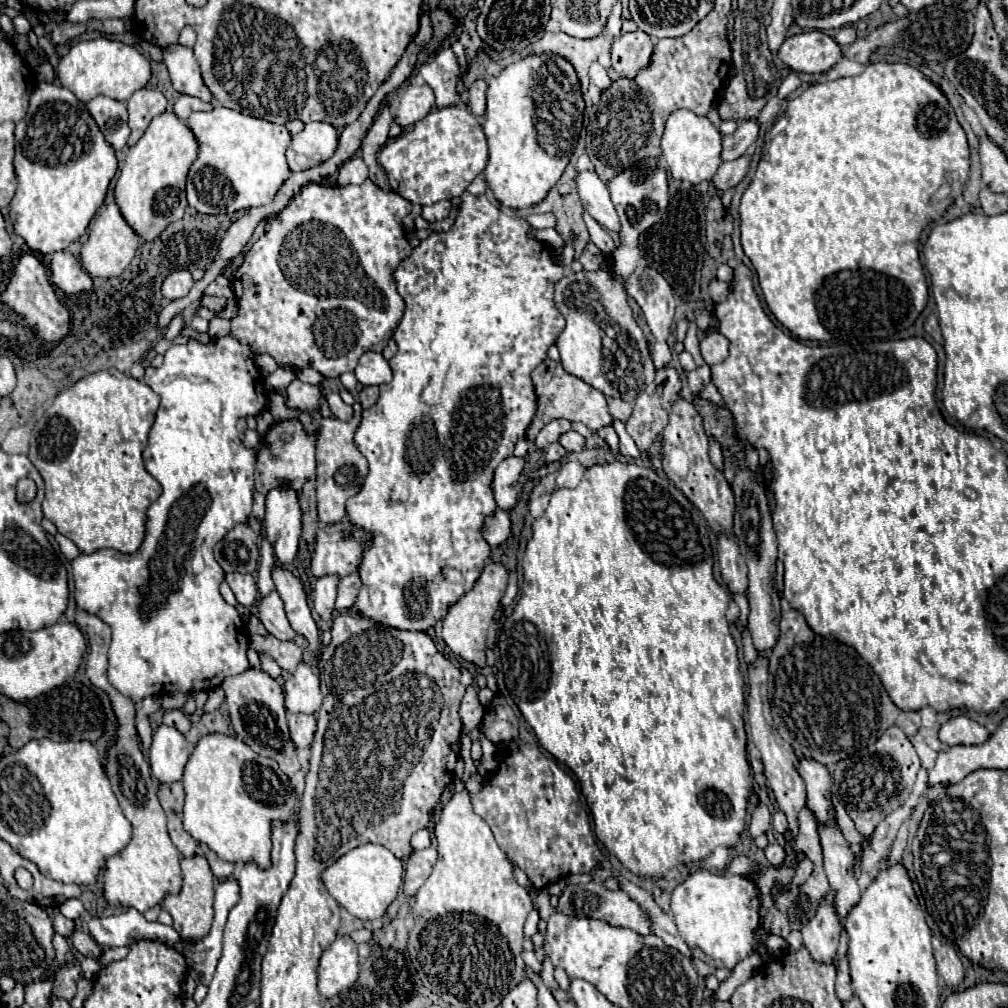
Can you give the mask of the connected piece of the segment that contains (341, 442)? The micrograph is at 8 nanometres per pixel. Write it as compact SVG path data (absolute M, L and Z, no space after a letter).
M355 402L355 416L349 422L337 418L323 418L317 436L317 512L321 524L337 524L345 516L345 500L361 490L367 476L367 460L353 444L353 434L361 420L361 406Z

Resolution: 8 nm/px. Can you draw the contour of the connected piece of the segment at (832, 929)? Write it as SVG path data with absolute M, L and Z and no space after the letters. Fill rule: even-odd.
M829 890L813 918L801 928L803 944L817 962L833 962L841 936L841 918L835 910L835 892Z

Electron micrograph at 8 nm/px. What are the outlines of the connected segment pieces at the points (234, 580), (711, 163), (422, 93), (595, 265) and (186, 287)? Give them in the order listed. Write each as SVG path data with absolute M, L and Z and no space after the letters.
M233 572L233 574L227 574L225 580L229 582L229 586L231 586L231 590L241 606L249 608L257 600L257 584L255 584L251 574Z
M679 110L673 112L667 120L661 150L661 158L667 162L667 170L675 180L699 184L703 180L711 180L721 164L721 134L705 116L697 116L689 110Z
M427 84L421 86L407 86L395 114L395 122L399 126L413 126L417 120L425 118L435 104L435 94Z
M587 242L585 252L579 256L579 262L583 264L583 270L599 270L601 268L601 250L593 242Z
M175 270L171 272L165 280L163 280L163 286L161 286L161 294L167 298L167 300L177 300L177 298L183 298L189 294L193 286L193 278L191 278L191 272L189 270Z

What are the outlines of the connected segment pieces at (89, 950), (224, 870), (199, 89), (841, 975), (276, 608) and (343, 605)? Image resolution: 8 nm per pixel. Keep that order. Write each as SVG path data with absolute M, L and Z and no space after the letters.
M75 930L71 934L71 944L79 954L89 956L89 958L97 958L101 954L101 946L83 930Z
M201 846L201 850L203 850L205 858L209 860L211 870L213 870L213 874L215 874L217 880L227 880L227 878L233 876L233 870L235 870L235 864L233 864L233 862L221 860L221 858L211 850L211 848L203 848L203 846Z
M179 44L173 48L165 48L163 58L165 58L165 66L169 70L173 88L179 94L195 96L195 98L201 98L203 102L213 102L213 94L209 92L209 88L205 86L205 82L201 78L199 64L197 64L191 48L185 48Z
M841 958L837 964L837 980L835 980L835 992L839 996L841 1002L847 1002L853 996L851 990L851 978L849 978L849 966L847 966L847 958Z
M271 592L269 596L259 598L257 608L259 608L259 620L263 622L263 626L267 628L269 634L273 634L279 640L293 640L295 638L295 632L289 626L289 620L283 610L283 602L277 596L277 592Z
M357 572L345 576L339 580L339 586L337 586L337 602L335 602L335 610L343 612L343 610L349 610L357 598L357 592L361 588L361 580L357 576Z

